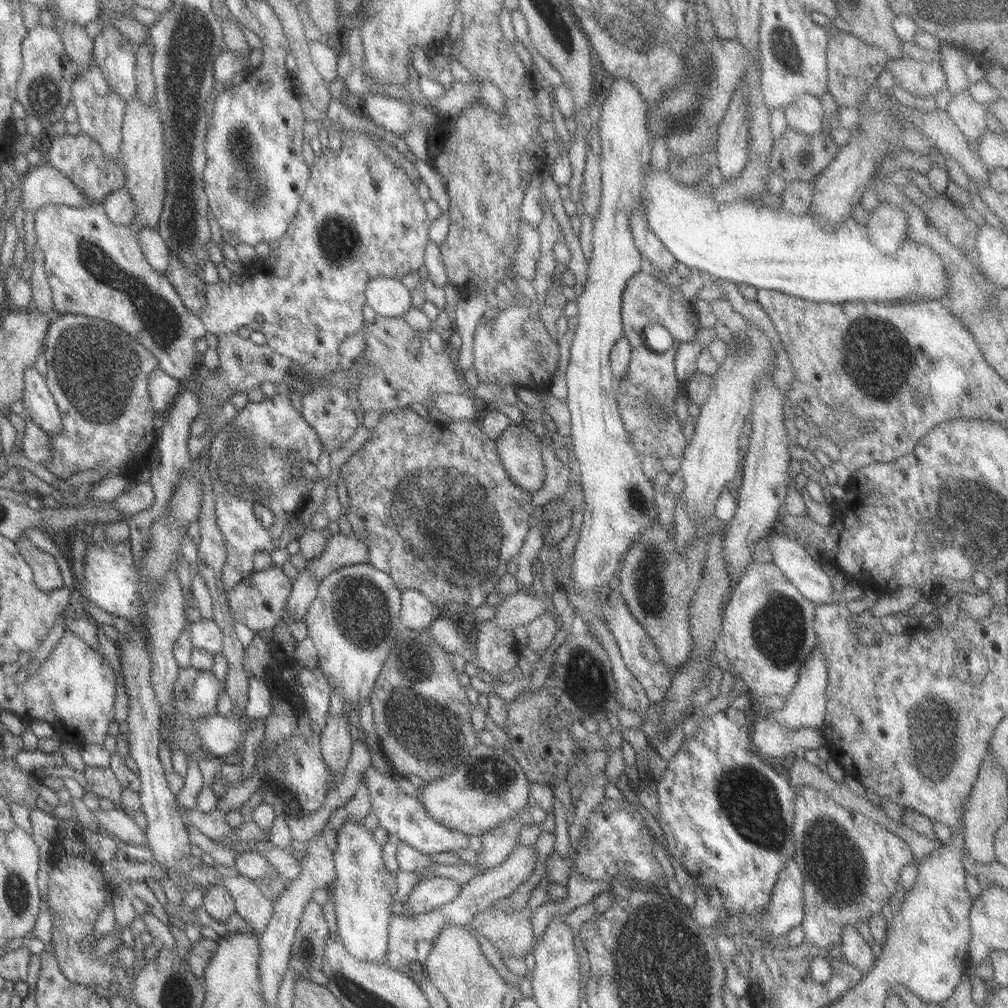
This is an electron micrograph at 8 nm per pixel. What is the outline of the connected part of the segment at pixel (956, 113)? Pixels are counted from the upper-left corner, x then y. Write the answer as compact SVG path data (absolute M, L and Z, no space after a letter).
M968 89L965 92L952 93L946 110L970 146L973 142L978 143L980 137L988 132L986 106L974 101Z

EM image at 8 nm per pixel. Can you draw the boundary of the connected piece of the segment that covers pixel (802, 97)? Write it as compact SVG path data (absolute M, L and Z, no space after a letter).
M802 93L784 107L788 127L806 137L821 132L825 114L818 97Z

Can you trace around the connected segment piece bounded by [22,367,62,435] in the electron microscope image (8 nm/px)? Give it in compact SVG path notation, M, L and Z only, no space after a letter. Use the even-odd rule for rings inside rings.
M35 367L24 371L24 407L47 435L61 431L61 413L47 388L46 380Z

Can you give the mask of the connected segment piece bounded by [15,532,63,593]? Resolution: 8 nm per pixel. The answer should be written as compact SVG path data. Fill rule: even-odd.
M24 532L15 541L15 545L24 560L31 566L33 581L42 592L49 593L50 590L63 587L62 574L52 554L34 545Z

